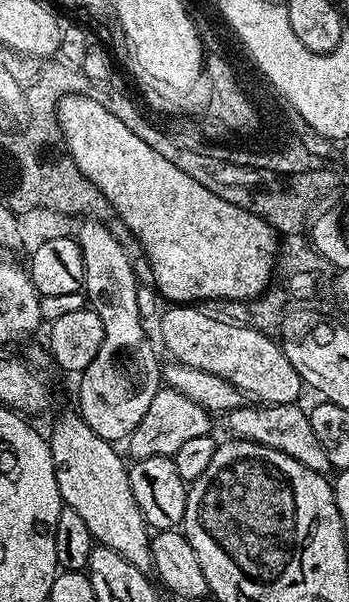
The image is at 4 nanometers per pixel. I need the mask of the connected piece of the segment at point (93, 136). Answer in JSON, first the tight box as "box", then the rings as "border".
{"box":[58,95,280,306],"border":[[[93,95],[63,96],[62,101],[58,104],[58,121],[62,127],[62,136],[66,139],[66,148],[70,151],[70,157],[74,159],[76,166],[102,191],[104,198],[108,198],[108,202],[116,210],[119,221],[123,225],[126,223],[127,230],[134,232],[135,238],[142,243],[142,248],[146,251],[146,260],[150,263],[150,272],[154,275],[152,284],[159,295],[175,305],[190,306],[195,302],[202,302],[198,300],[212,300],[212,302],[253,301],[259,299],[271,287],[276,276],[275,263],[278,258],[280,236],[265,218],[233,205],[232,202],[224,202],[224,198],[212,194],[210,187],[202,180],[188,178],[188,174],[184,174],[184,170],[180,170],[180,166],[172,166],[172,162],[168,162],[168,158],[162,157],[156,150],[152,150],[152,146],[147,146],[141,138],[136,138],[136,134],[132,134],[132,130],[128,130],[128,126],[124,126],[124,122],[120,122],[120,118],[116,118],[116,114],[112,114],[107,105]]]}

